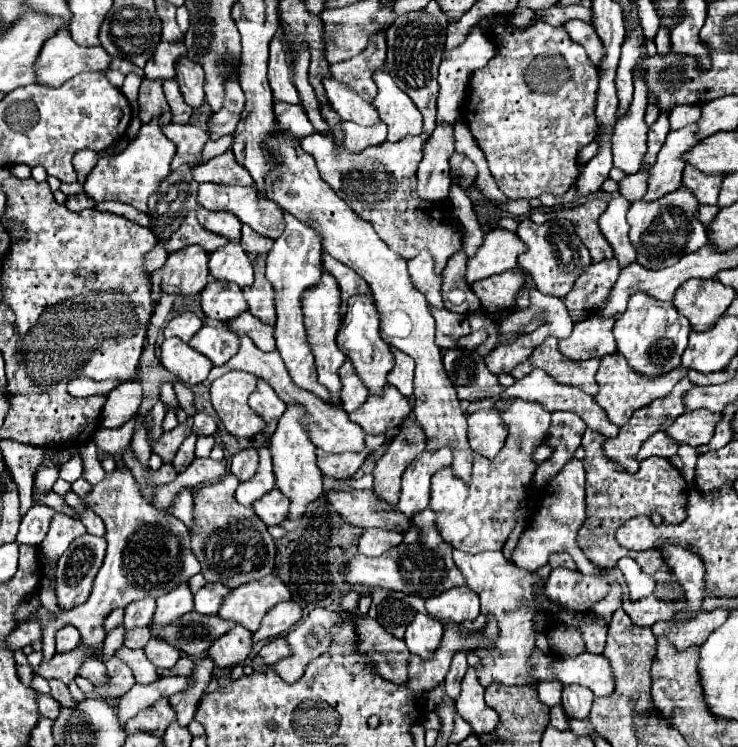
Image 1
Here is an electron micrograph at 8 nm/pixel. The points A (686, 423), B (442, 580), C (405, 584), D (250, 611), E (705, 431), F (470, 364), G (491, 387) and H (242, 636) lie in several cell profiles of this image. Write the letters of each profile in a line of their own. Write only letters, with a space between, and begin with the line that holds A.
A E
B C
D
F G
H

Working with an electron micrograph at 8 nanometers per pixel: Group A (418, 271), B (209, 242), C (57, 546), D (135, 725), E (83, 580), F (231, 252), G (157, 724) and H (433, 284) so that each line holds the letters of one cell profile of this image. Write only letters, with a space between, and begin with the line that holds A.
A H
B
C
D G
E
F

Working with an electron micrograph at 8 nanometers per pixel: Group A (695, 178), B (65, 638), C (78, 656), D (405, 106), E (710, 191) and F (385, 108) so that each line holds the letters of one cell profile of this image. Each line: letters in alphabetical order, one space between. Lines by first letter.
A E
B
C
D F

